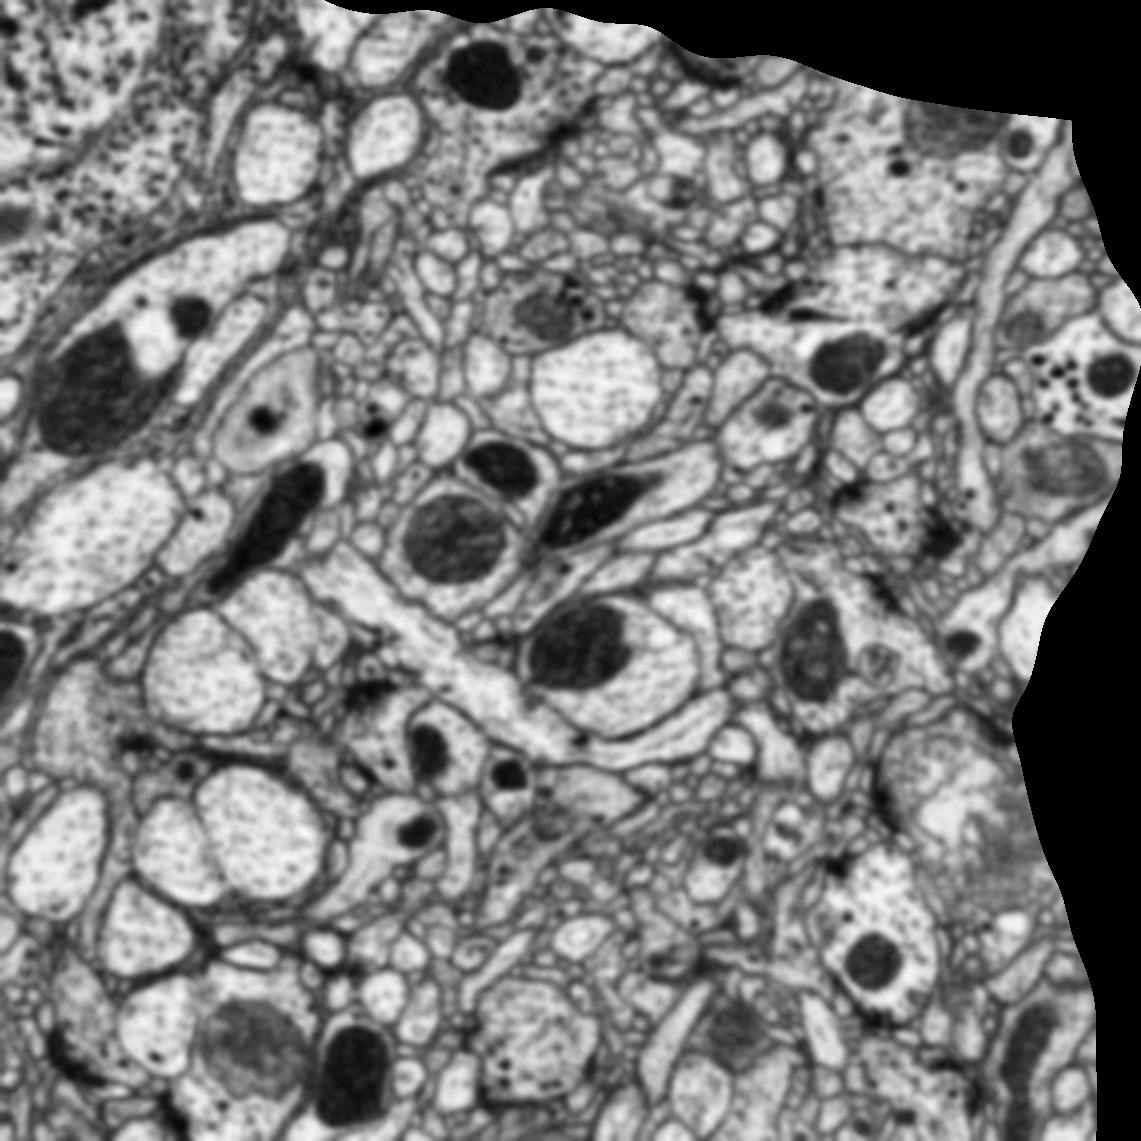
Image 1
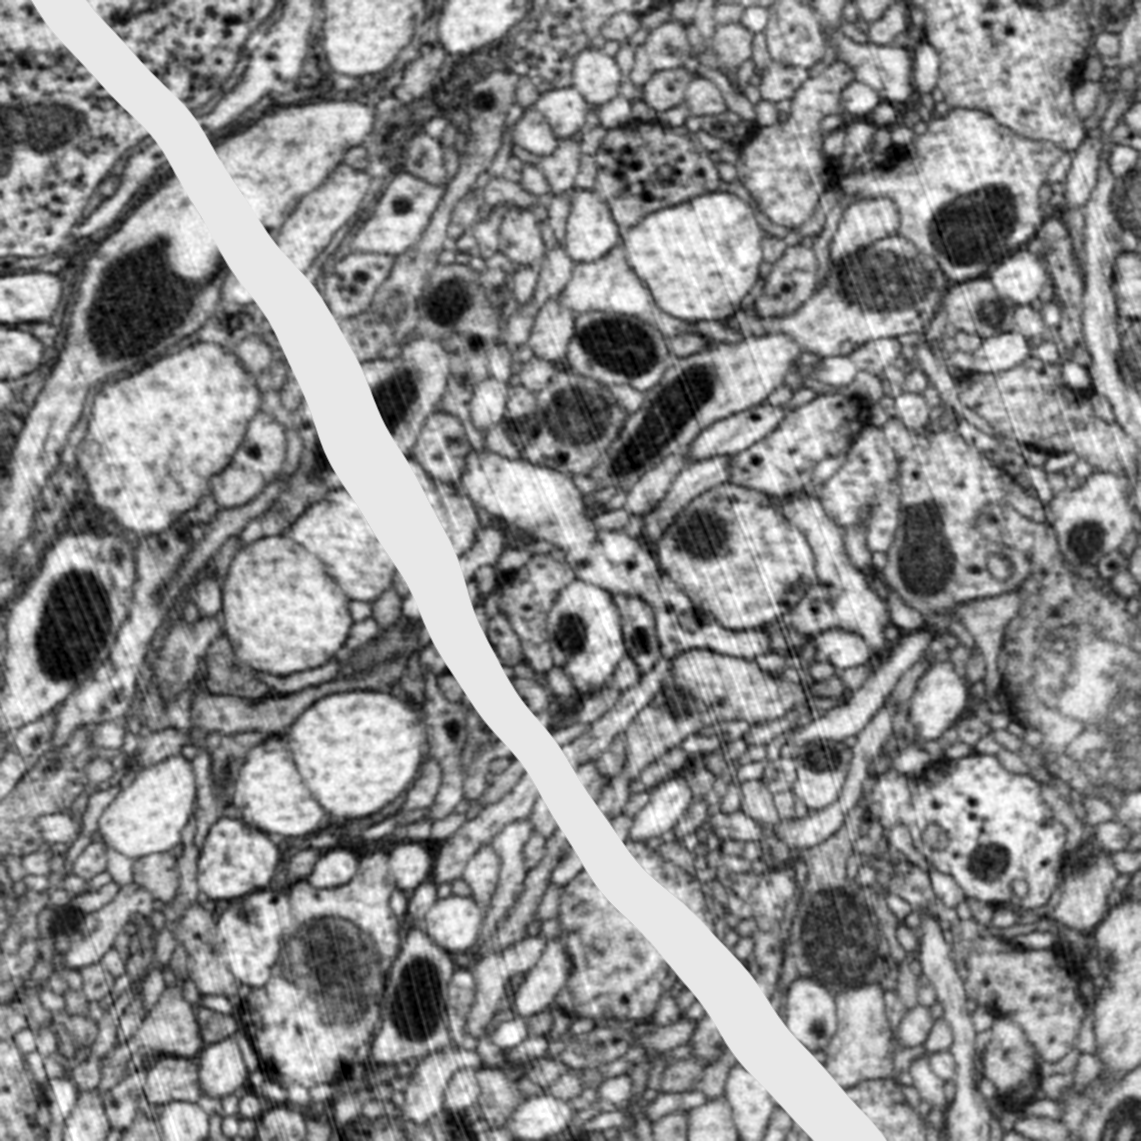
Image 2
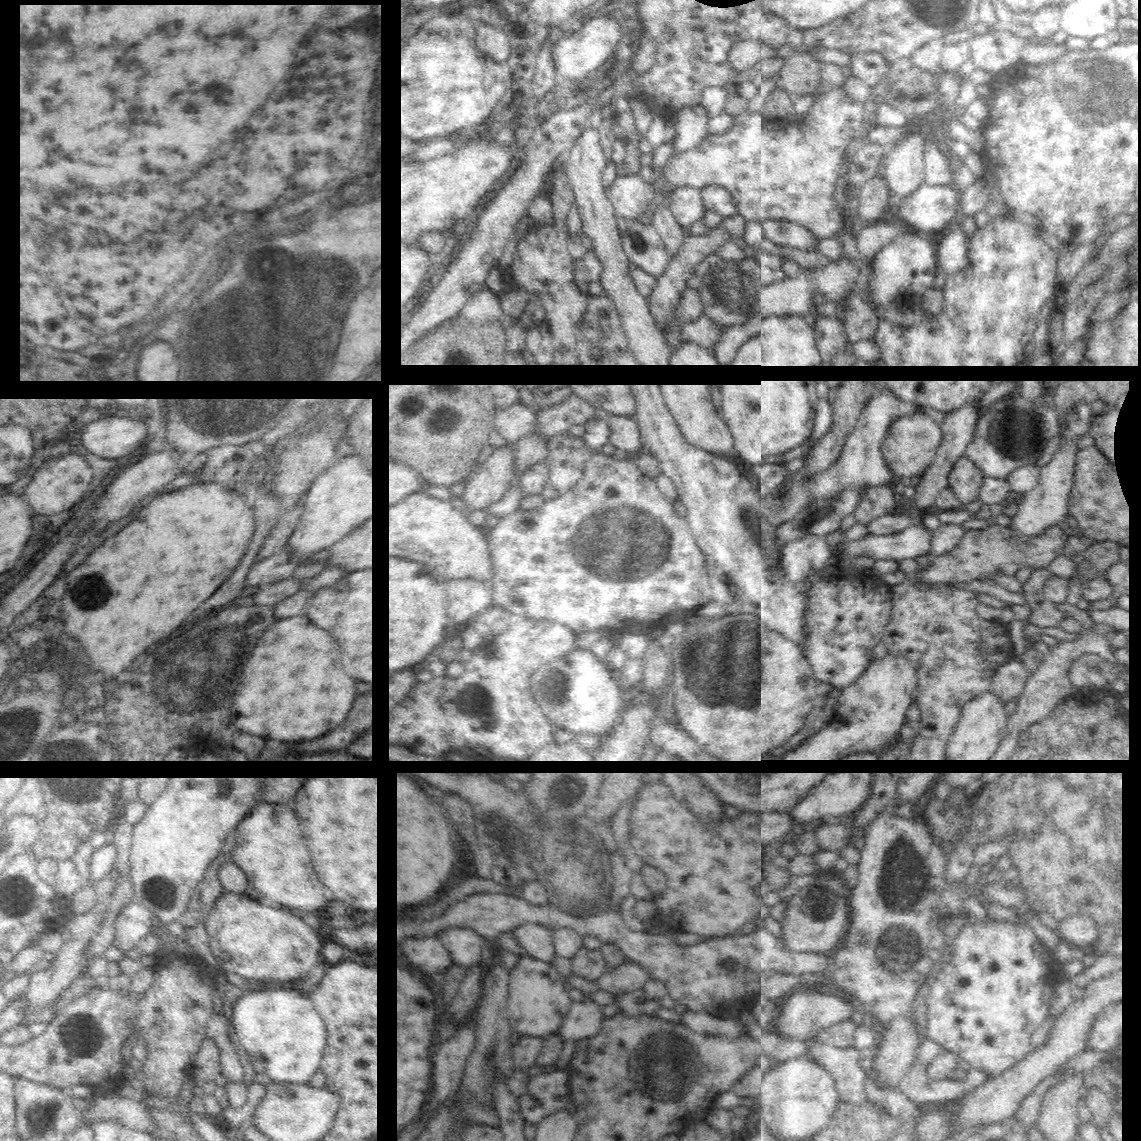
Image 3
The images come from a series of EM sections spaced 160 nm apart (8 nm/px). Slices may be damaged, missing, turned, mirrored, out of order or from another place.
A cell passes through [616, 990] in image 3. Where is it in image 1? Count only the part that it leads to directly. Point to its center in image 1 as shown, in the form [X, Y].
[574, 939]

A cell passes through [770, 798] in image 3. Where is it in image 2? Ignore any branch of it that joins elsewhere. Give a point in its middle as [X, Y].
[544, 506]

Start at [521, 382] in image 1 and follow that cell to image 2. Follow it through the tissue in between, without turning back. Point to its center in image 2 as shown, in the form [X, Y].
[611, 286]

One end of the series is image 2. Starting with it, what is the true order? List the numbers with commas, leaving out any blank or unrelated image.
2, 1, 3

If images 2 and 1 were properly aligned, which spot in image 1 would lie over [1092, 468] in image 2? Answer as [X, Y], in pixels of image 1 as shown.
[959, 588]

